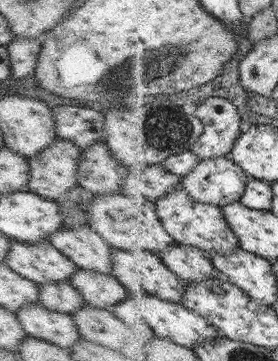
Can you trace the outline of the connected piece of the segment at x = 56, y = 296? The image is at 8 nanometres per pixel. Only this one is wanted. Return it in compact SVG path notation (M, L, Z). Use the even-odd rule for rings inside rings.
M69 280L50 281L40 285L39 303L47 307L47 310L73 315L81 310L84 302L84 297Z

